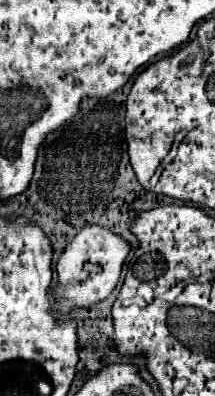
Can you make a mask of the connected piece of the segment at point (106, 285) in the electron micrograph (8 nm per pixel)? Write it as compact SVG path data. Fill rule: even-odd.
M100 224L82 228L76 234L76 238L66 246L56 266L58 278L60 278L60 286L54 292L56 310L70 312L72 308L86 308L98 300L104 300L116 286L128 252L130 252L128 240L112 232L112 228L100 226Z

